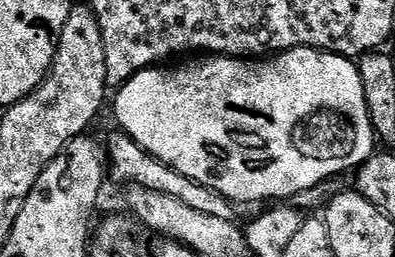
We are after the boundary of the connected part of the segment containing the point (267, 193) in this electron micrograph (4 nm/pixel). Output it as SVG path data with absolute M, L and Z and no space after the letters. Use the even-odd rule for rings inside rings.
M300 49L298 51L284 51L274 57L267 57L260 61L255 57L203 57L200 63L195 63L192 67L175 67L172 71L166 71L166 66L160 65L157 67L150 67L147 71L137 73L128 83L124 83L122 87L118 88L113 95L113 103L115 99L115 119L120 123L122 134L131 135L133 141L137 141L137 145L141 145L153 157L157 157L162 163L168 163L173 169L177 169L177 173L185 173L185 177L189 177L193 181L197 181L201 185L205 185L209 189L213 189L217 193L221 193L227 199L232 199L233 202L240 205L246 203L263 203L266 199L275 199L271 201L287 201L290 200L297 193L301 193L305 189L313 189L313 185L317 185L326 179L334 179L342 176L342 171L348 173L354 172L362 165L370 155L374 155L377 150L377 140L375 137L375 130L369 121L369 109L365 105L365 89L361 89L361 77L359 76L358 66L345 55L333 55L329 51L313 51L310 49Z

